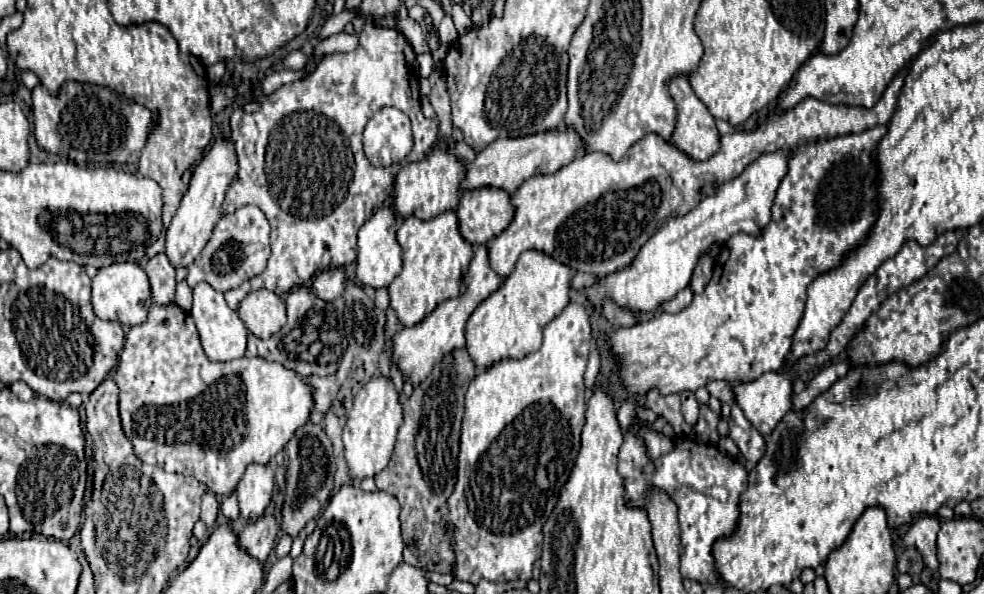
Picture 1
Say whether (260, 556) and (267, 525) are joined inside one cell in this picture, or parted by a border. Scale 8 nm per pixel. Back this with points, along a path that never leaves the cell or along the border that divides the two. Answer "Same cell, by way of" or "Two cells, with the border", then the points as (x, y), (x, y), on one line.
Same cell, by way of (265, 541)

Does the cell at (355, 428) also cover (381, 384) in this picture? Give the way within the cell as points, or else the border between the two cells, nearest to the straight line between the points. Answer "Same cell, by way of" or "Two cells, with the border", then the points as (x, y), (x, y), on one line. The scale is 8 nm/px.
Same cell, by way of (375, 410)

